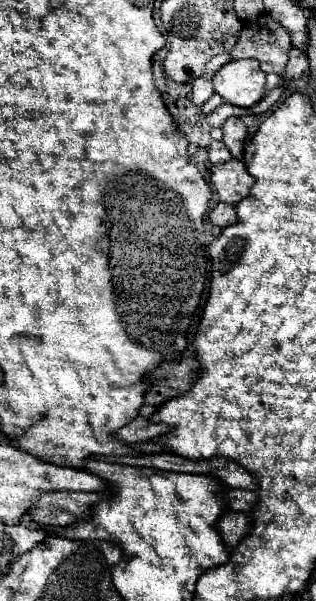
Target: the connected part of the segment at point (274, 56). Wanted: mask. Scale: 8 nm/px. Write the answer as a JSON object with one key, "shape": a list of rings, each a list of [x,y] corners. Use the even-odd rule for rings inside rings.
{"shape":[[[262,16],[258,18],[258,22],[262,22],[264,26],[244,26],[242,34],[236,42],[236,46],[232,48],[230,56],[232,58],[254,58],[260,62],[260,68],[270,74],[282,74],[284,66],[288,62],[288,52],[292,48],[290,44],[290,36],[286,36],[286,30]]]}

